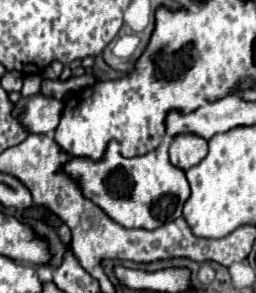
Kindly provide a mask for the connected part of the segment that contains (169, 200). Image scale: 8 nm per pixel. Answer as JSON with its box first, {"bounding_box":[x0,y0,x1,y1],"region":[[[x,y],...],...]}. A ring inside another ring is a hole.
{"bounding_box":[65,145,191,229],"region":[[[115,145],[111,153],[99,163],[73,157],[65,171],[79,181],[87,199],[99,205],[115,223],[129,229],[157,229],[181,217],[183,205],[191,195],[185,173],[177,167],[171,167],[165,147],[149,151],[141,157],[123,159],[119,155],[119,147]]]}

